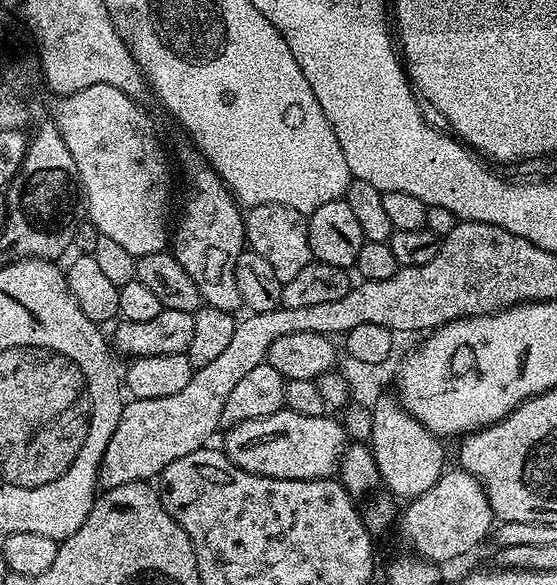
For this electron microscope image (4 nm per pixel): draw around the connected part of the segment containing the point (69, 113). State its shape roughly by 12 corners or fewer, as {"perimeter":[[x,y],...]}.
{"perimeter":[[106,84],[56,102],[87,220],[134,258],[171,240],[169,164]]}

